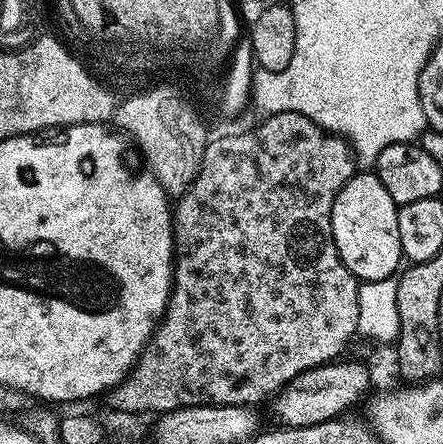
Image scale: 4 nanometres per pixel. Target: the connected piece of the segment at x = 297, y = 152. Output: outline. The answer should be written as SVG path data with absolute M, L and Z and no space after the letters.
M279 112L271 114L260 119L262 122L254 128L253 134L225 134L222 138L214 137L207 144L207 148L203 152L203 164L199 168L199 176L195 176L195 180L189 185L189 190L185 194L180 195L176 199L175 209L173 210L173 244L175 247L175 265L173 268L173 288L169 295L169 307L165 310L165 317L161 319L160 326L153 331L153 337L149 339L144 350L141 351L136 365L129 372L129 377L124 382L113 387L108 391L110 411L128 413L131 415L141 414L158 414L164 416L170 410L183 410L187 406L253 406L266 398L272 399L277 391L281 390L291 380L295 380L295 376L299 376L303 372L307 372L316 366L322 366L328 362L340 359L341 354L345 350L345 345L357 334L357 325L359 324L359 292L358 278L353 275L350 270L343 264L343 260L337 251L337 245L333 239L333 225L331 224L331 212L335 204L335 196L339 196L339 192L352 180L355 173L355 155L351 149L350 143L344 138L330 134L328 130L323 130L312 122L311 119L303 117L295 112Z

